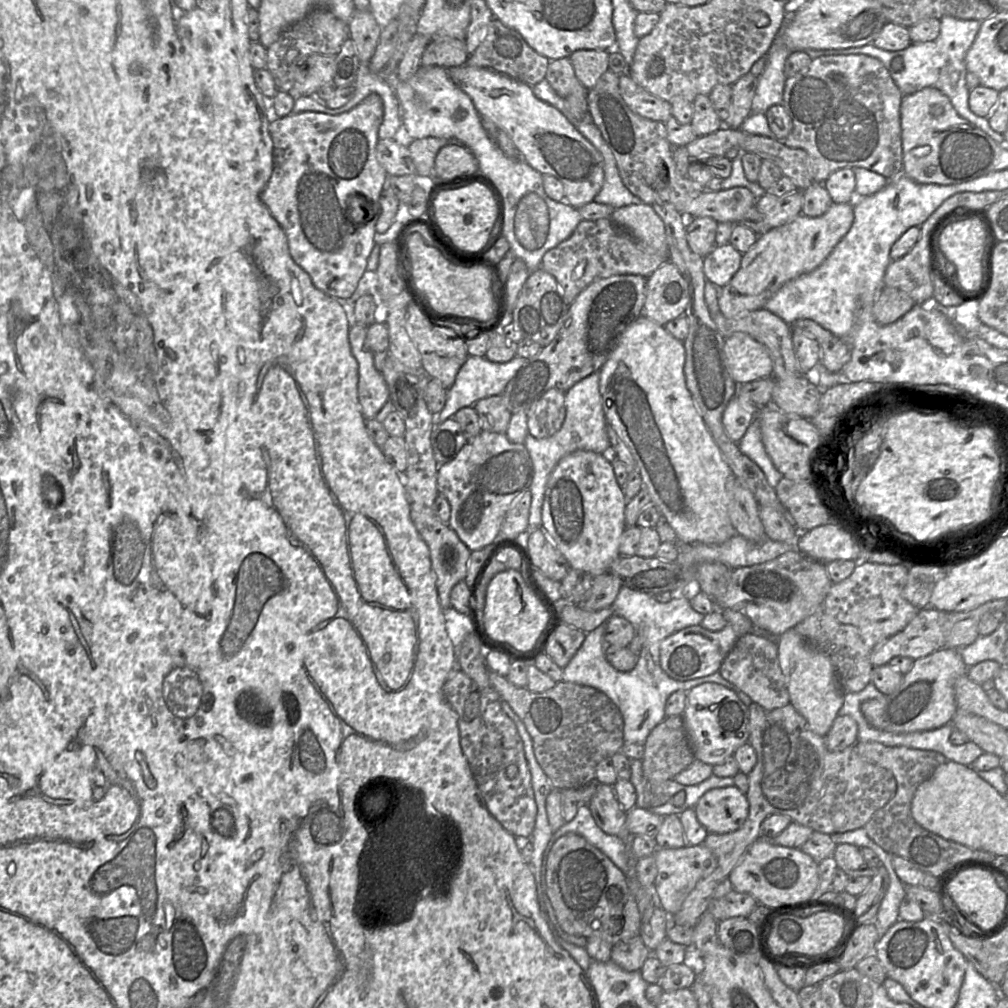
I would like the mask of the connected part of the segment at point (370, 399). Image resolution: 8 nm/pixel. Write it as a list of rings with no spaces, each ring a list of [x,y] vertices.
[[[356,323],[349,330],[351,351],[358,362],[358,398],[366,420],[375,418],[389,400],[386,381],[374,365],[374,354],[366,346],[367,328]]]

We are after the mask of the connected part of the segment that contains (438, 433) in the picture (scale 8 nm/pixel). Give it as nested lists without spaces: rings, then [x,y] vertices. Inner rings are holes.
[[[454,418],[436,423],[431,435],[433,453],[438,464],[445,464],[456,457],[467,439]]]

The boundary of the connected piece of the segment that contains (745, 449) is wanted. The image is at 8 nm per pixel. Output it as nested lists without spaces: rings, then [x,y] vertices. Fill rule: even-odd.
[[[757,418],[752,420],[744,436],[737,444],[740,451],[760,467],[769,484],[775,488],[783,475],[776,469],[765,450]]]

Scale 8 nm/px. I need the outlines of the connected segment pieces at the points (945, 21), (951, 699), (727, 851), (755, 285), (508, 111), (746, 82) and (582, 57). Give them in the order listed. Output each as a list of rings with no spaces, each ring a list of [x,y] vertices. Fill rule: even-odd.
[[[943,16],[940,19],[940,32],[936,39],[921,43],[911,43],[907,48],[899,51],[886,51],[869,43],[861,47],[829,49],[824,52],[825,55],[864,54],[879,59],[889,71],[903,96],[915,93],[925,87],[933,87],[940,90],[949,98],[954,109],[961,117],[980,128],[995,142],[1005,145],[1004,135],[999,134],[990,127],[988,118],[975,115],[968,104],[970,90],[980,85],[980,81],[974,73],[967,72],[965,56],[977,36],[981,22]],[[895,57],[901,57],[903,60],[903,67],[900,71],[895,71],[891,67],[892,60]]]
[[[939,649],[914,660],[913,667],[895,692],[863,702],[861,712],[871,726],[887,732],[911,733],[942,727],[951,723],[955,716],[955,683],[960,676],[967,675],[967,670],[960,649]]]
[[[753,702],[748,708],[748,743],[757,756],[756,765],[748,774],[748,817],[734,832],[707,835],[703,845],[712,852],[710,864],[681,909],[670,916],[671,925],[696,925],[707,912],[717,886],[729,877],[748,847],[762,837],[761,824],[767,817],[780,814],[815,832],[844,833],[863,828],[896,793],[896,779],[891,771],[863,760],[855,746],[839,752],[829,751],[825,737],[811,731],[806,719],[790,703],[766,710]]]
[[[832,203],[821,216],[808,217],[801,213],[787,223],[759,235],[755,244],[746,253],[742,254],[739,270],[721,289],[721,294],[718,298],[718,306],[721,313],[727,318],[734,318],[740,313],[762,308],[786,282],[816,269],[850,230],[853,220],[854,210],[852,203]]]
[[[466,63],[447,68],[447,74],[471,98],[480,117],[487,117],[509,135],[524,161],[542,175],[552,175],[562,182],[569,205],[579,208],[593,201],[604,183],[602,155],[558,109],[538,99],[532,86]]]
[[[748,72],[732,85],[729,116],[725,123],[723,123],[723,126],[740,129],[744,120],[751,114],[751,106],[757,84],[758,77]]]
[[[580,49],[574,51],[569,59],[576,77],[589,90],[608,70],[608,57],[609,51],[607,50]]]

